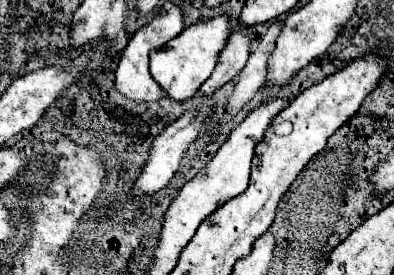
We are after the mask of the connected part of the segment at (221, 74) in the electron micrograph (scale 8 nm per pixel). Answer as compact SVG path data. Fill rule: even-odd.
M233 32L231 40L225 44L219 62L213 70L213 74L203 82L203 86L199 88L201 96L213 96L213 90L221 88L223 84L227 84L229 80L233 80L233 76L237 76L249 58L249 38L243 32Z

